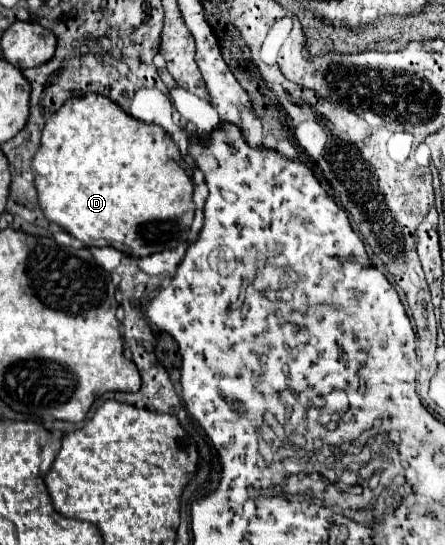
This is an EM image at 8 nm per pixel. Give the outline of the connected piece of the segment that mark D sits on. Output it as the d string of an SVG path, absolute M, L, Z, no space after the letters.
M87 93L69 99L45 125L41 147L33 157L35 187L45 217L81 239L87 247L115 247L131 257L147 257L187 241L195 215L193 181L185 171L183 155L171 137L157 125L133 119L105 95Z

